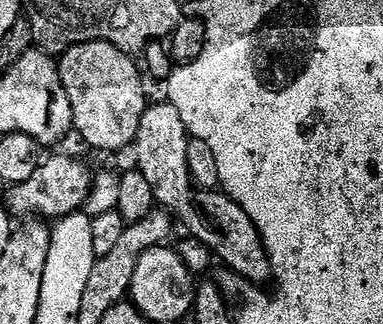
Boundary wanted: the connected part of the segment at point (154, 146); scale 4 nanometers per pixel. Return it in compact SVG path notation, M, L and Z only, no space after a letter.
M170 102L162 103L147 107L141 126L137 126L133 145L135 160L139 163L137 171L145 174L156 205L172 212L187 227L188 234L200 240L225 267L255 284L263 284L266 280L268 283L272 279L271 263L257 226L253 226L249 214L230 200L226 192L197 190L189 170L189 137L185 122L181 122L181 114L177 114Z

